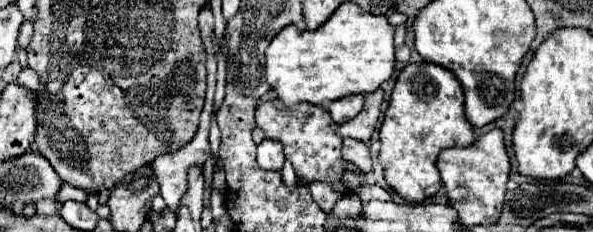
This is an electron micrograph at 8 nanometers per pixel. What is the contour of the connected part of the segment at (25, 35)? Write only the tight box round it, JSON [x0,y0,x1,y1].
[18,19,34,47]

